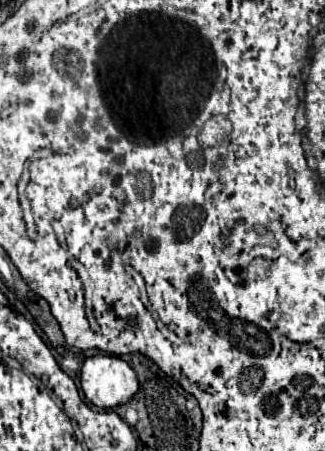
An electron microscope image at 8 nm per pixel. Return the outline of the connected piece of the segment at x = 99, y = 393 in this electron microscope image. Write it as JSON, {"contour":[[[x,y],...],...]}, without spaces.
{"contour":[[[116,355],[88,357],[80,369],[80,387],[96,407],[110,409],[126,403],[138,391],[134,369]]]}

